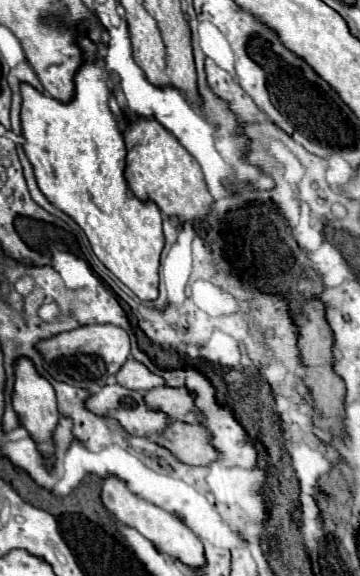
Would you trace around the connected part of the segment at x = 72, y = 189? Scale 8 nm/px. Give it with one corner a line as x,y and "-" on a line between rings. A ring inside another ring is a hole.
84,34
78,38
78,44
82,46
86,62
80,66
74,78
76,94
72,102
62,104
56,98
44,96
32,86
22,84
22,136
26,140
24,152
34,166
42,194
52,202
54,208
68,214
84,230
96,258
142,302
152,302
158,298
158,268
160,254
166,242
162,232
162,214
158,206
154,206
154,202
142,202
126,194
126,146
122,130
118,126
118,116
112,112
110,106
112,90
108,88
106,64
98,52
98,46
90,42

